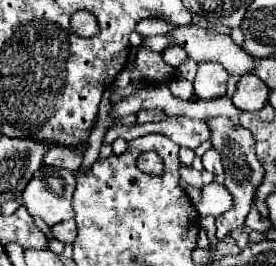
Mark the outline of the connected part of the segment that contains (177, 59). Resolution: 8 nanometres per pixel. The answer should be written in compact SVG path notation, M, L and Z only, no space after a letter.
M170 46L170 48L166 48L166 50L162 52L162 60L166 60L166 64L178 68L178 66L186 60L186 52L184 52L184 48Z

